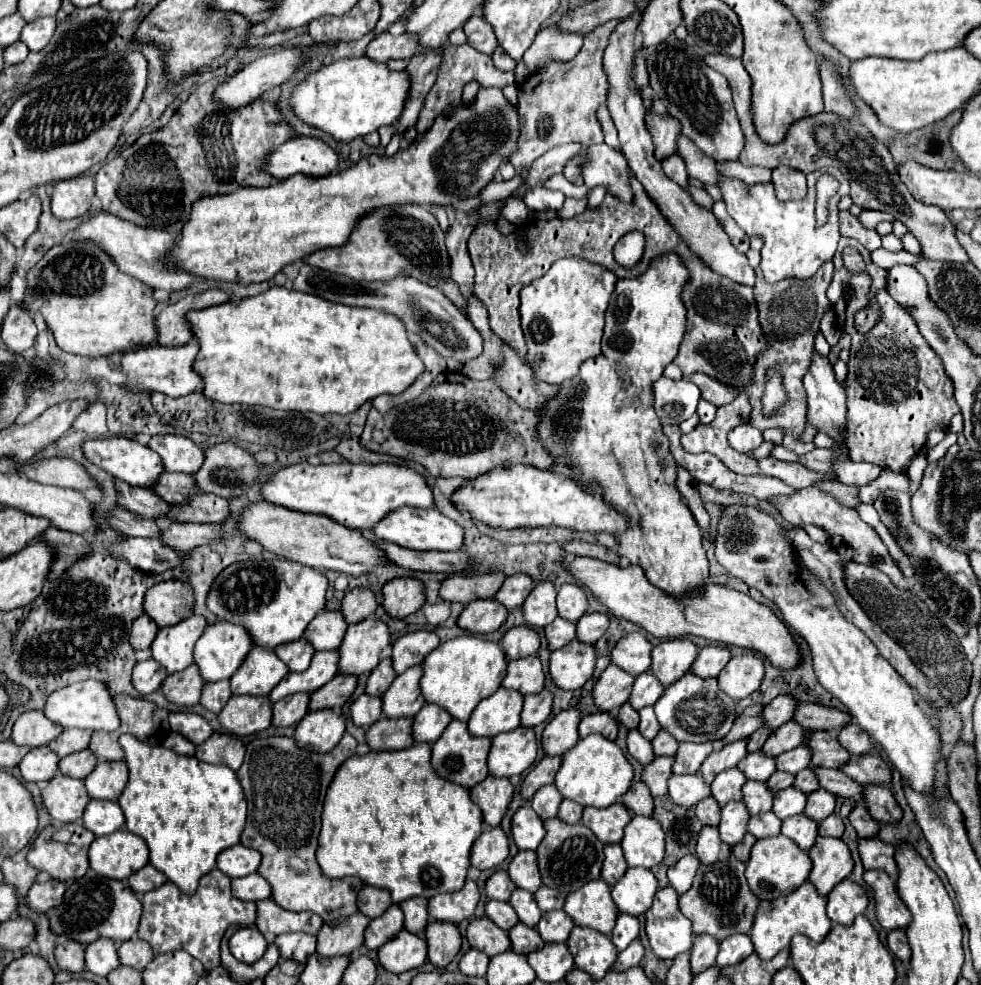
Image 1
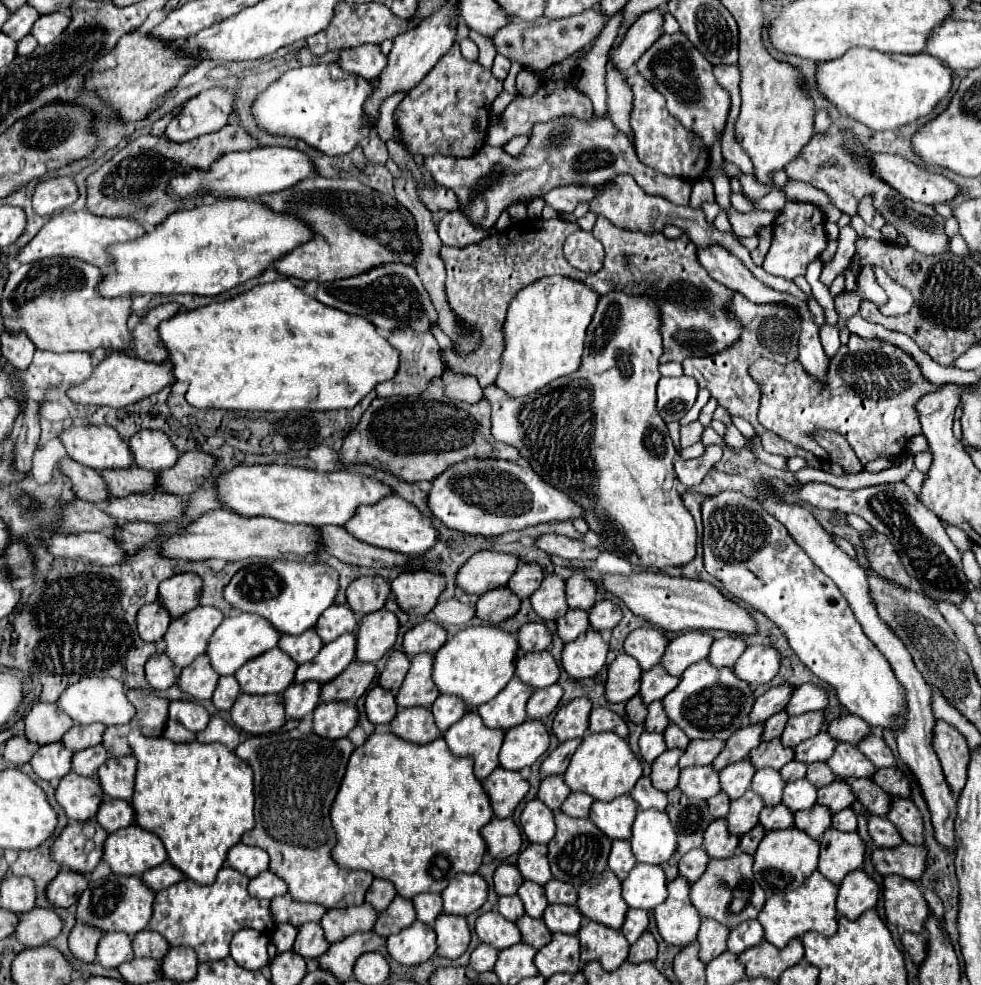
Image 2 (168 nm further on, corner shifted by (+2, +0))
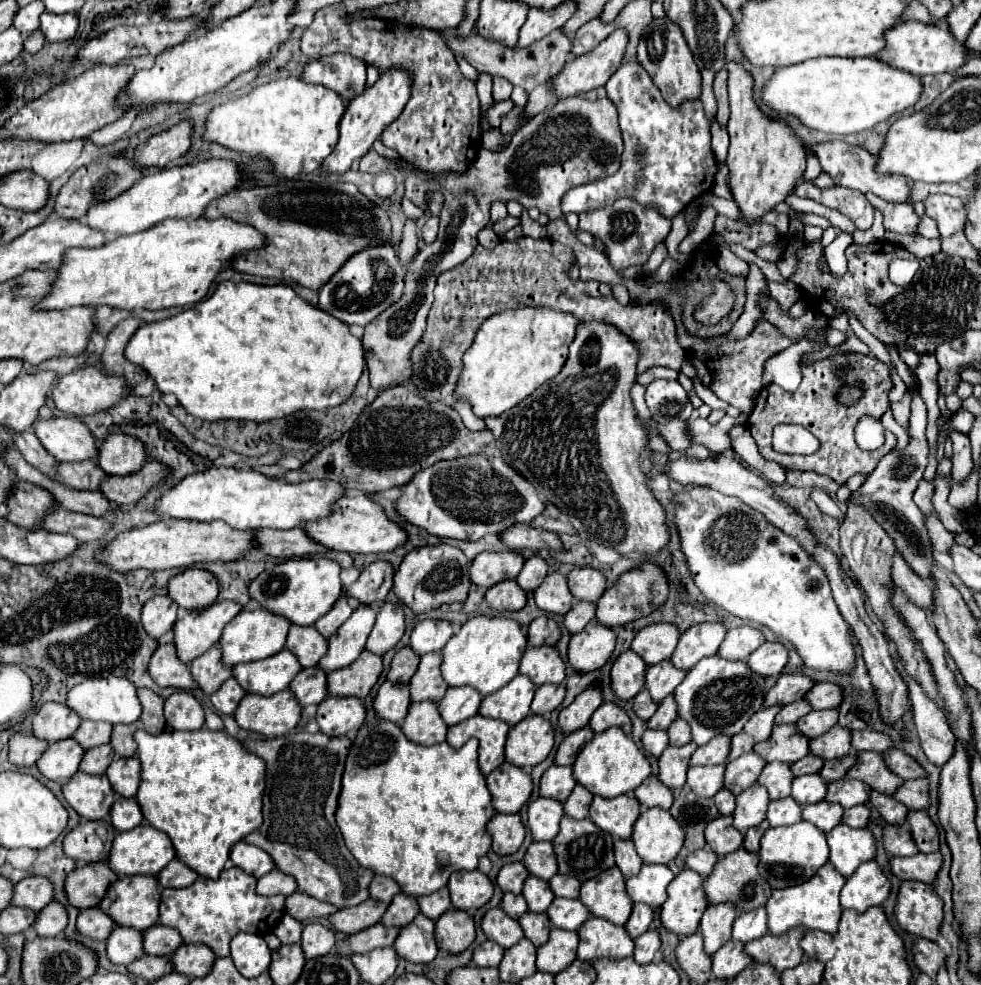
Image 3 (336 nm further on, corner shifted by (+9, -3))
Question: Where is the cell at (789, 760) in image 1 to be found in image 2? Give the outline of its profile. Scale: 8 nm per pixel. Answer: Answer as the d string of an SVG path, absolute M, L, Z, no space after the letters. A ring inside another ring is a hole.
M821 732L805 742L801 742L799 746L795 746L795 760L799 762L825 762L827 758L831 758L833 750L837 748L837 738L829 736L827 732Z

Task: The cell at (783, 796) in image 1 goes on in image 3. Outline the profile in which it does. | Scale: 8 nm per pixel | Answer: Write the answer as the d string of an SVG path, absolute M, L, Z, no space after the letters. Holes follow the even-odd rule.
M802 775L792 781L792 799L798 805L810 805L822 801L826 795L826 781L818 775Z

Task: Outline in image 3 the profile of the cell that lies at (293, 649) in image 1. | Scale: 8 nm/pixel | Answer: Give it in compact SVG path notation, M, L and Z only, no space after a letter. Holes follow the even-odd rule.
M292 625L290 631L288 631L288 637L286 637L286 649L296 655L298 663L300 663L302 667L314 667L314 665L320 661L322 653L326 653L326 639L324 639L314 627L302 629L302 627L298 627L298 625Z

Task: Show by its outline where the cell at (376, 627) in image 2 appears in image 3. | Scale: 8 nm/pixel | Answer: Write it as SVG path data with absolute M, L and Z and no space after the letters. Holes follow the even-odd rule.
M384 603L378 609L376 623L366 641L366 649L374 655L384 655L400 641L400 637L404 635L404 629L406 629L406 621L404 621L402 605Z

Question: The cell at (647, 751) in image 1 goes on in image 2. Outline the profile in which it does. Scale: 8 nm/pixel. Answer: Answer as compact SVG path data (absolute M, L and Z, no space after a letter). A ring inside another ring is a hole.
M643 732L641 738L639 738L639 746L641 746L641 756L649 764L667 750L663 734L655 734L655 732Z

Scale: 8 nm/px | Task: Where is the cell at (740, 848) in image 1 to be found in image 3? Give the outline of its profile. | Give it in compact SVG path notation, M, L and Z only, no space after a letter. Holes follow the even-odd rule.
M764 821L764 823L760 823L760 825L756 825L754 829L750 829L746 835L744 835L744 849L746 851L758 851L758 845L760 845L760 839L762 839L762 833L768 829L768 823Z

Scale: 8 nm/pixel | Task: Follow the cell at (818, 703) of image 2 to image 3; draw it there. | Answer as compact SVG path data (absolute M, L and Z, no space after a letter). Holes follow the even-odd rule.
M816 683L804 699L810 703L812 709L834 709L840 705L842 699L842 689L838 689L832 683Z

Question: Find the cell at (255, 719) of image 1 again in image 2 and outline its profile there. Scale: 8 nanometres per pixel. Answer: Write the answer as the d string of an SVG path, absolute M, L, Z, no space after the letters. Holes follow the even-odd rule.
M241 694L231 708L231 718L241 730L249 734L267 734L279 730L287 722L283 708L281 694Z

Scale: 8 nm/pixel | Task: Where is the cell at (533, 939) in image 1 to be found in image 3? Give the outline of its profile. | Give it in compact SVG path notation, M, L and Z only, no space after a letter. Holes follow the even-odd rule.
M524 913L520 919L518 919L522 931L524 931L524 937L528 941L532 941L536 947L544 945L548 941L548 933L550 933L550 921L546 917L546 913Z

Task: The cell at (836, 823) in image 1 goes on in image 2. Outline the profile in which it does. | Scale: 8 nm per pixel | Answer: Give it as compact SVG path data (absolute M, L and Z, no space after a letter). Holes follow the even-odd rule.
M845 808L837 814L833 814L833 828L841 832L855 832L857 830L857 816L851 808Z

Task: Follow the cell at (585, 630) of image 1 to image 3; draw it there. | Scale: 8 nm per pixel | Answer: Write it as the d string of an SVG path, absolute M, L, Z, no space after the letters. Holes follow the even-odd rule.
M644 563L644 567L626 571L616 585L610 585L604 595L598 599L596 603L596 621L600 625L606 627L618 627L624 625L628 621L634 621L642 615L648 615L654 607L662 605L668 597L668 583L666 583L666 575L662 573L660 567L652 565L652 563ZM642 585L642 587L640 587Z

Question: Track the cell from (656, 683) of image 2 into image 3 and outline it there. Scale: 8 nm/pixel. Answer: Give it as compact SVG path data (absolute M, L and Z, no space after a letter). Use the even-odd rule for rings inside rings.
M662 661L658 665L652 665L646 669L646 689L654 703L660 703L664 697L668 697L684 679L684 671L674 669L668 661Z

